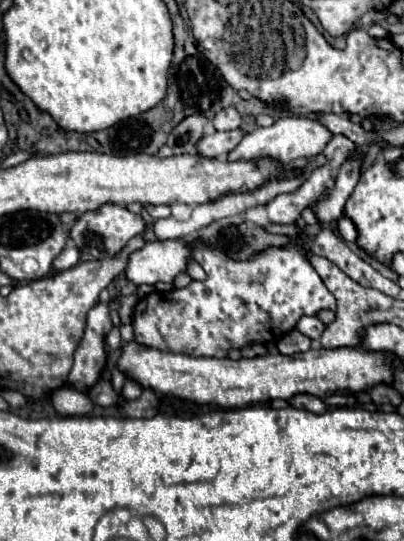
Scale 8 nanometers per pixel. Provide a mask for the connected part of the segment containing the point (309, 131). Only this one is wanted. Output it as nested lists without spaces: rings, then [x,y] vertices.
[[[281,117],[277,119],[271,127],[257,127],[251,133],[245,133],[245,137],[241,139],[241,143],[227,155],[227,161],[251,161],[251,159],[275,159],[275,163],[289,163],[293,159],[299,157],[315,157],[319,153],[323,153],[325,145],[329,143],[333,135],[315,119],[309,117]]]

